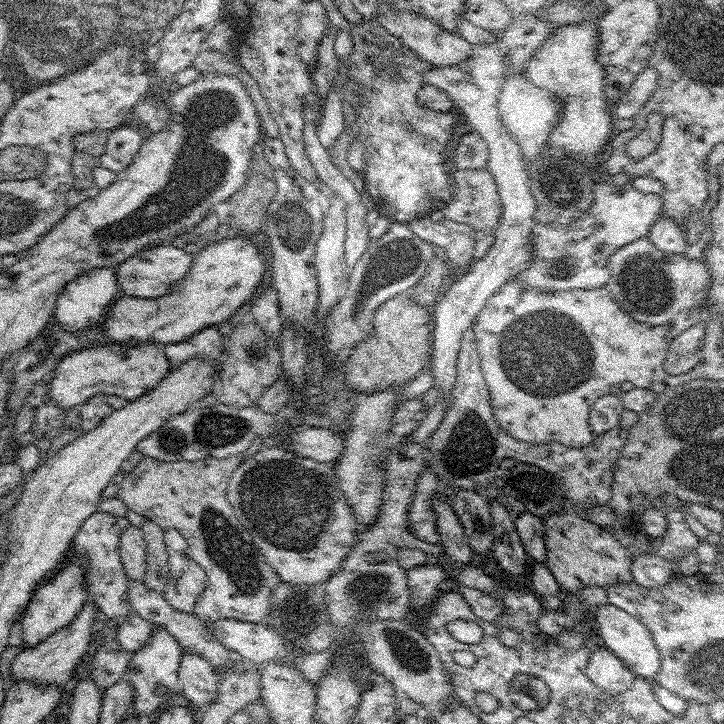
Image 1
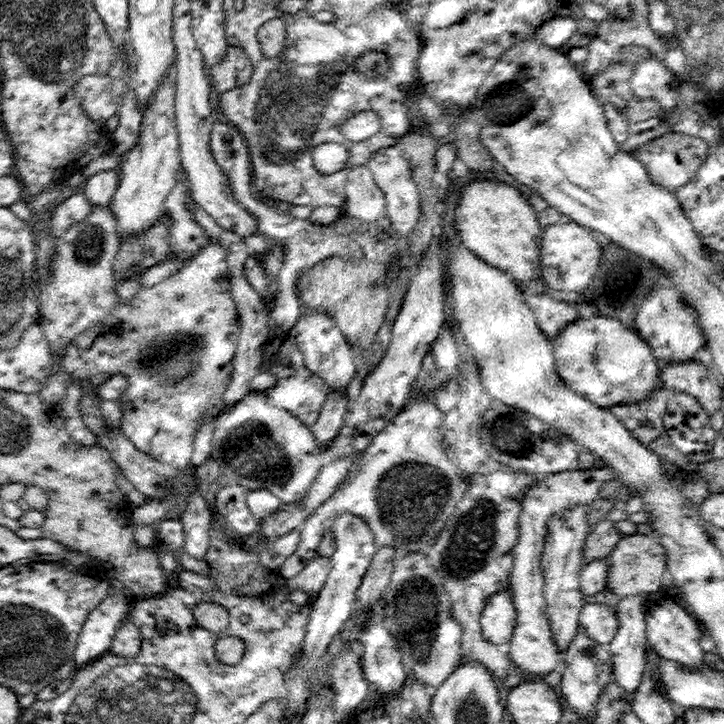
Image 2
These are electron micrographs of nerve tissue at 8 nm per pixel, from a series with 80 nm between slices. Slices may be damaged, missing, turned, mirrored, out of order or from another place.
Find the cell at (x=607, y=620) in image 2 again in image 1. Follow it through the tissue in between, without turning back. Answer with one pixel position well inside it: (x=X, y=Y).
(x=134, y=633)

